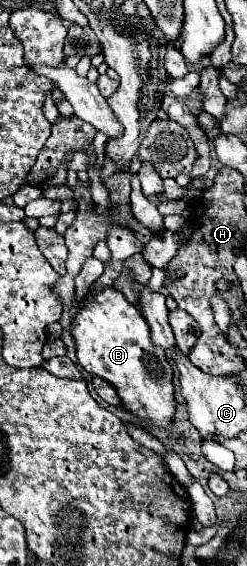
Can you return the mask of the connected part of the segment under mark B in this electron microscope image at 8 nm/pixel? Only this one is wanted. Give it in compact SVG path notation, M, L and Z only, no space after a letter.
M91 287L91 293L85 295L77 307L71 323L71 335L79 365L87 373L109 381L117 389L123 407L147 419L153 427L171 427L169 423L175 413L171 363L167 353L153 345L149 325L139 309L123 297L123 293L113 287L103 287L101 291Z

